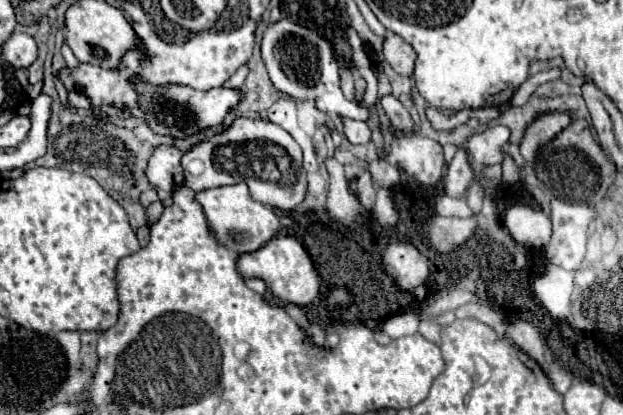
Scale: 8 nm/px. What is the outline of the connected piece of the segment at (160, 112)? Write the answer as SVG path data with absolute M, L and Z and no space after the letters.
M131 78L137 90L137 106L143 110L143 118L147 126L161 136L171 136L177 140L185 140L189 136L199 134L201 130L223 126L225 116L229 110L233 110L237 104L243 102L243 92L239 88L213 88L207 92L193 90L189 86L181 84L167 84L167 86L155 86L145 80Z

